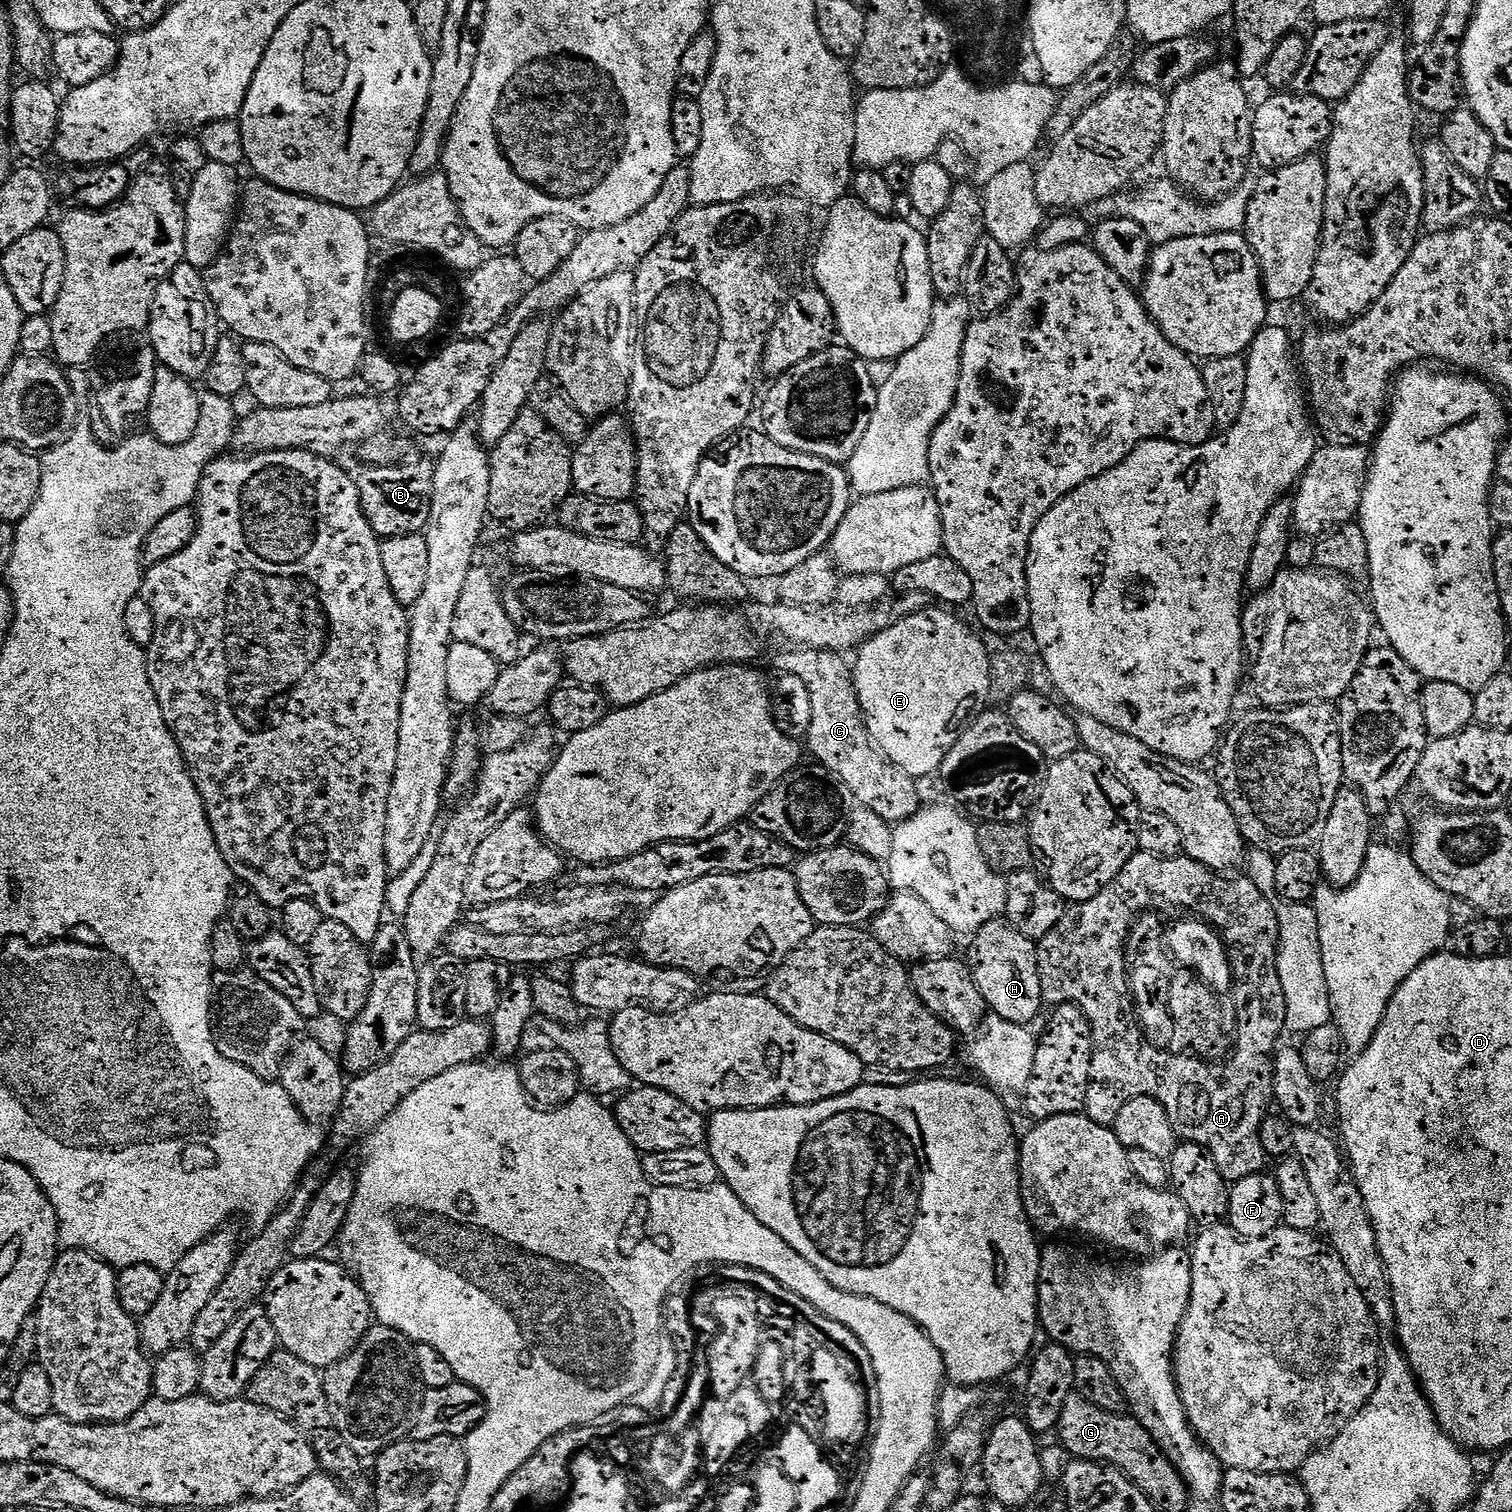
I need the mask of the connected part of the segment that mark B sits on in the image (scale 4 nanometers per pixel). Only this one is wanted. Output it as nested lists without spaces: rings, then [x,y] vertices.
[[[430,459],[416,460],[413,464],[397,462],[387,466],[368,466],[358,476],[356,489],[360,492],[360,505],[366,522],[377,537],[411,536],[423,533],[428,526],[432,491],[434,490],[434,464]]]

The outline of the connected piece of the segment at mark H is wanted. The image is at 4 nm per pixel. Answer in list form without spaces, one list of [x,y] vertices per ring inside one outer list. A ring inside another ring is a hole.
[[[1007,919],[986,922],[971,937],[966,963],[972,971],[982,998],[988,1003],[991,1015],[1001,1016],[1006,1022],[1031,1025],[1031,1020],[1045,1007],[1042,982],[1038,978],[1037,941],[1026,938],[1010,926]]]

